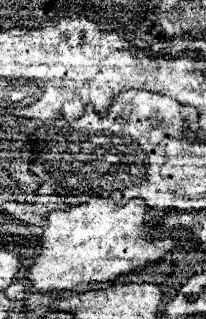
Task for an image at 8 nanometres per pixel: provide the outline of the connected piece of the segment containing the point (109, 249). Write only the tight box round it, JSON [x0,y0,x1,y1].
[25,198,175,292]

